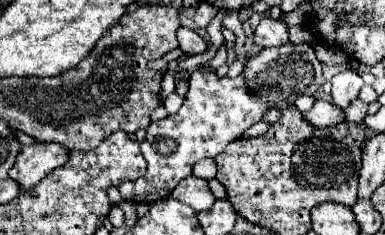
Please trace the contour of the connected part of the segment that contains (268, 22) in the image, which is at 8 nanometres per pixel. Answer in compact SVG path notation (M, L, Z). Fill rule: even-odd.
M264 16L256 28L256 44L262 48L288 44L288 26L282 20L272 20Z

